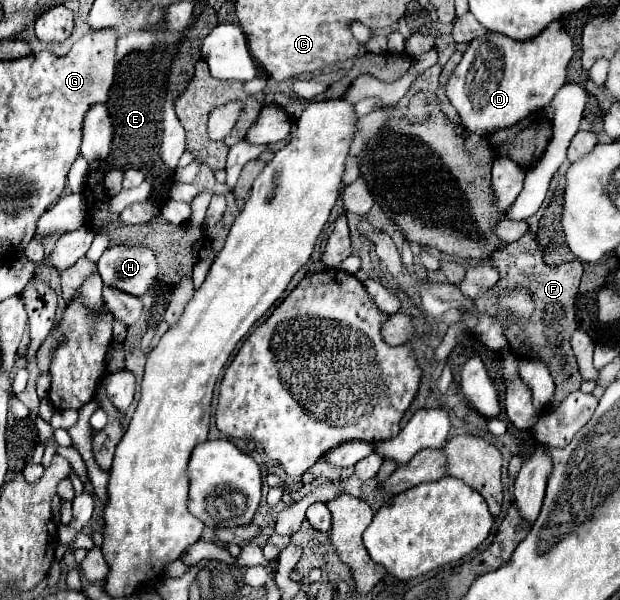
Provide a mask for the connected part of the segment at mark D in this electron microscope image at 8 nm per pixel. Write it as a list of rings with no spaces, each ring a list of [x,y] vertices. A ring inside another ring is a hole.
[[[559,21],[551,23],[543,35],[531,41],[513,41],[501,33],[473,39],[445,85],[465,133],[485,139],[499,129],[513,127],[535,109],[549,105],[567,81],[571,57],[573,41]]]

